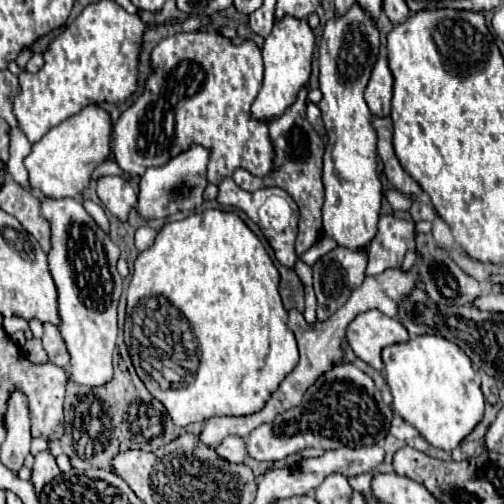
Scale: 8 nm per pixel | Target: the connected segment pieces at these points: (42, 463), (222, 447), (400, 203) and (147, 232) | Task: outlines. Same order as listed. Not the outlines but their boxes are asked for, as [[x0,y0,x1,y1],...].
[[31,452,61,494],[215,436,247,464],[385,188,411,210],[135,226,157,252]]

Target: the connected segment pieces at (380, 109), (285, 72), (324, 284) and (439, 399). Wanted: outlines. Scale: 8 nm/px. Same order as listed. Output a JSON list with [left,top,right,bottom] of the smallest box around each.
[[365,56,393,116],[251,16,315,122],[313,248,367,320],[383,336,483,450]]

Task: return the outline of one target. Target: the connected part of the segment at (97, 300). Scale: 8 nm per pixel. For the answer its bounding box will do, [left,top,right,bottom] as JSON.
[41,198,123,386]

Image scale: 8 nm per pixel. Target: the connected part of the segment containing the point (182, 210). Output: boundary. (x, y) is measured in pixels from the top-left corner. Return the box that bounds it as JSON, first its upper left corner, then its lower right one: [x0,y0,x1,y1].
[137,146,209,218]

